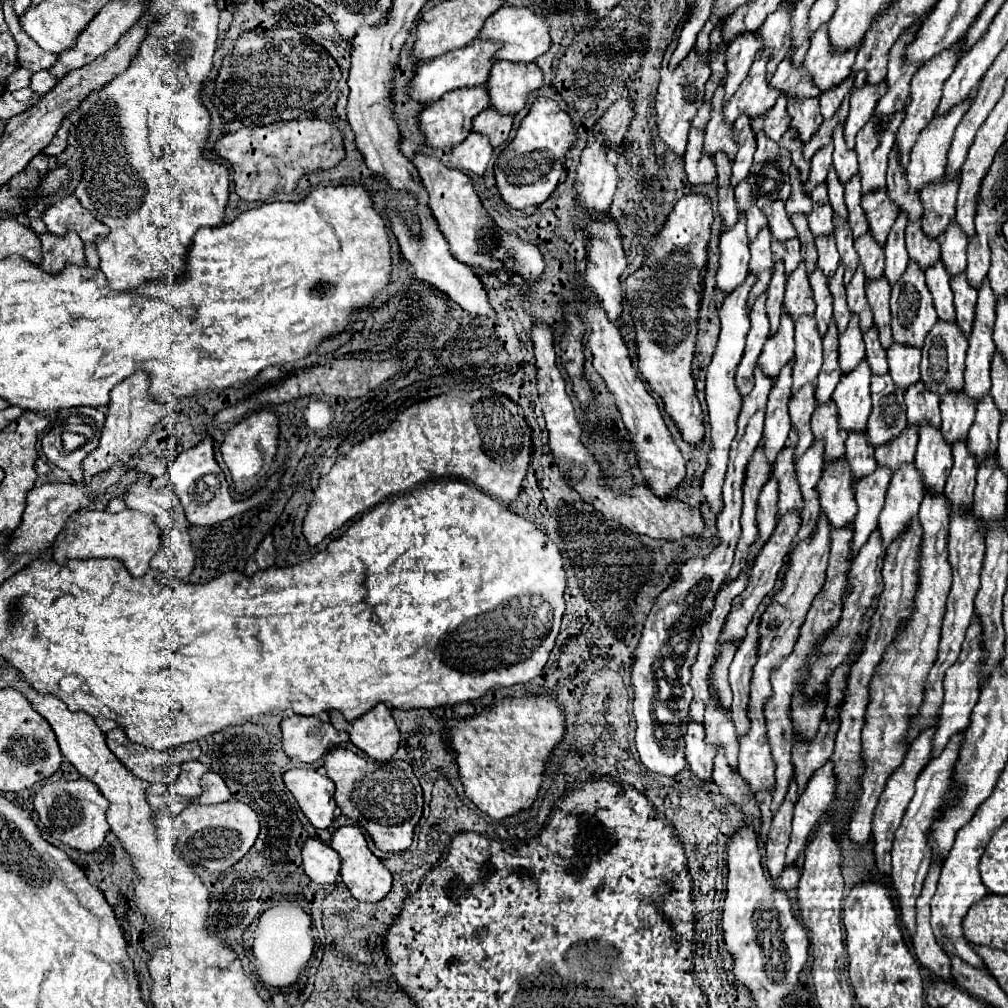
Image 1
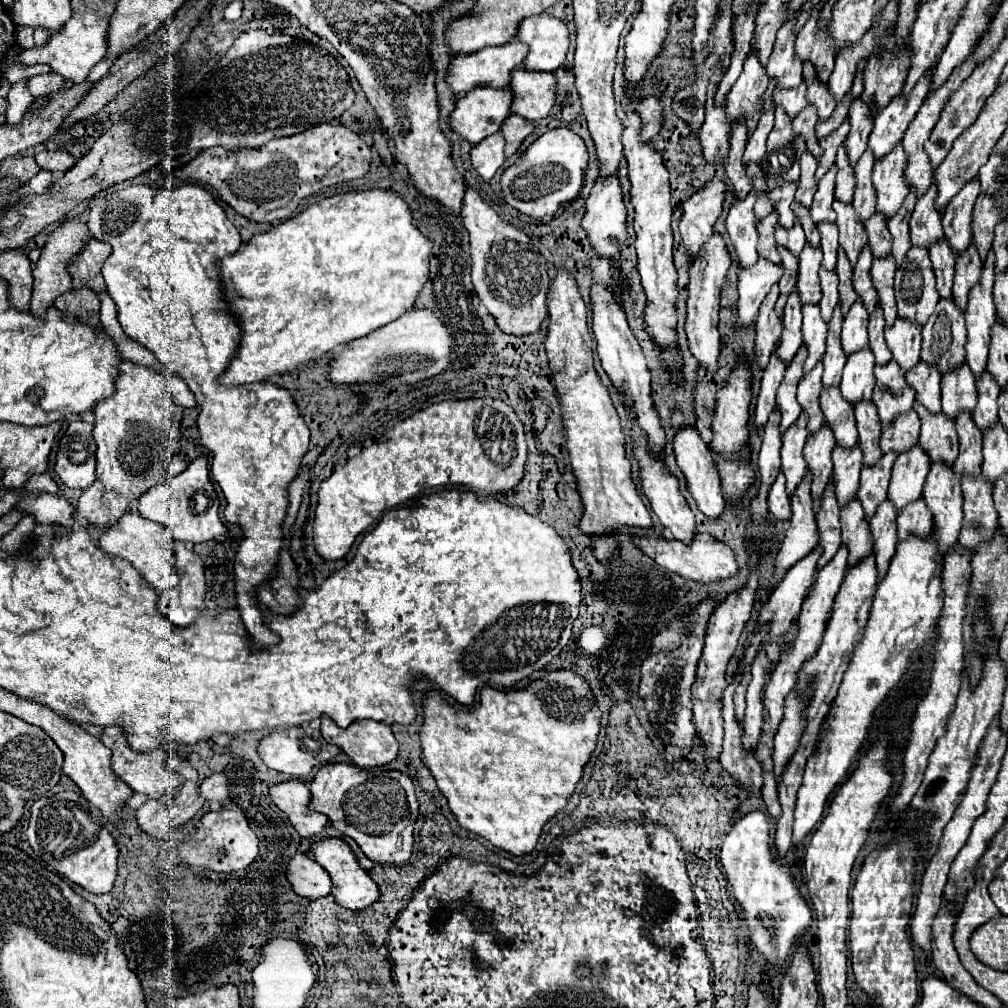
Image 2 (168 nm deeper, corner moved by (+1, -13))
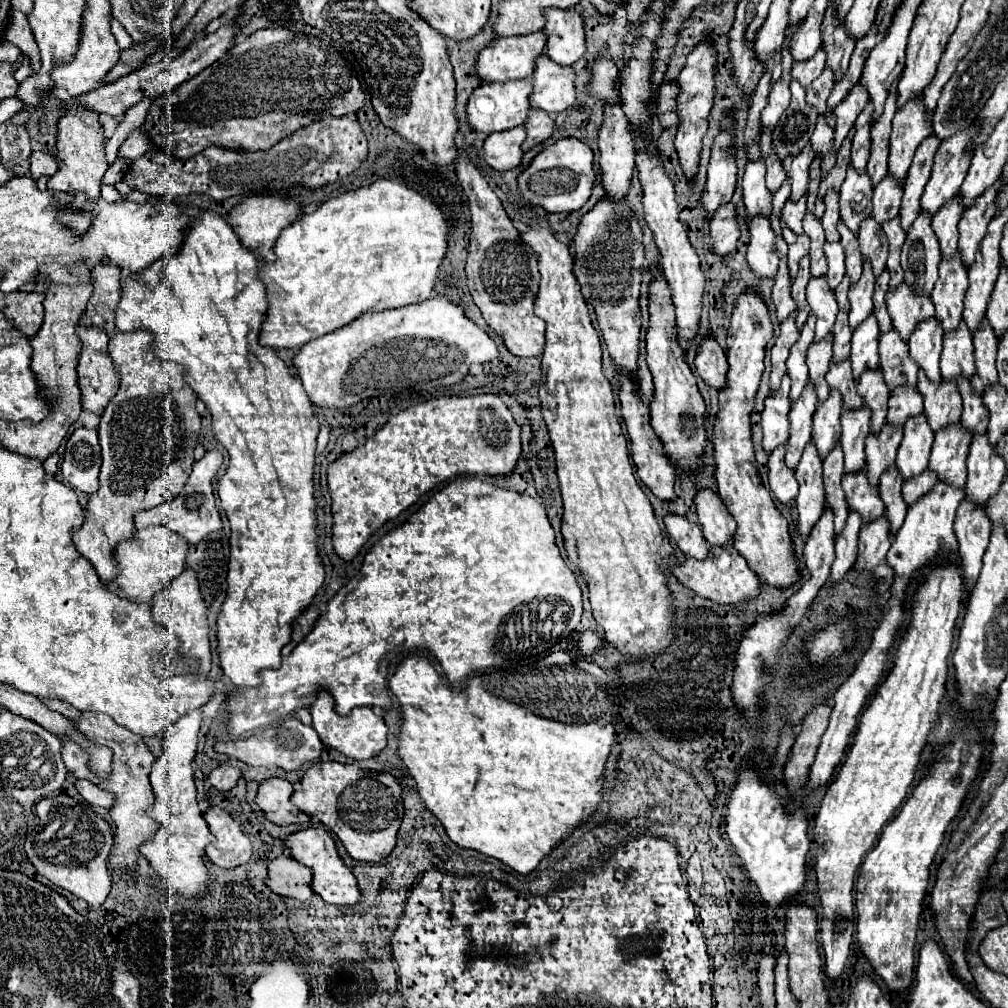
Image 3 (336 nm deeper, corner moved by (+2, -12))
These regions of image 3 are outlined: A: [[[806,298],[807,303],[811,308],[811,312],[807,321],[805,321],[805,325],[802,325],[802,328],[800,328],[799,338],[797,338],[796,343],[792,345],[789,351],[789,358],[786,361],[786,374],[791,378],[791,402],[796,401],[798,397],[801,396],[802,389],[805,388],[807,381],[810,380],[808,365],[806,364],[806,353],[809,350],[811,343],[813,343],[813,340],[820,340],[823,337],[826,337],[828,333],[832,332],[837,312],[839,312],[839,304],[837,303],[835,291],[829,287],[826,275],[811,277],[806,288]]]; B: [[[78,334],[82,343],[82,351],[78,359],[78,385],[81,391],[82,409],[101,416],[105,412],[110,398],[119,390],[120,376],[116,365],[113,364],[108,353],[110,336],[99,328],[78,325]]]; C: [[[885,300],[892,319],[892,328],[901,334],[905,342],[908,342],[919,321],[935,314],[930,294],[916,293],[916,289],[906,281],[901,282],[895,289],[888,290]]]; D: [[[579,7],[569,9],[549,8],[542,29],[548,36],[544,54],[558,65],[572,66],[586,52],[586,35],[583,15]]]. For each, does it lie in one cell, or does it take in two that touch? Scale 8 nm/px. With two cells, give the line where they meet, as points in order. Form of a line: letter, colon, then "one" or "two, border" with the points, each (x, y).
A: two, border (812, 311), (815, 316), (814, 339)
B: one
C: one
D: one

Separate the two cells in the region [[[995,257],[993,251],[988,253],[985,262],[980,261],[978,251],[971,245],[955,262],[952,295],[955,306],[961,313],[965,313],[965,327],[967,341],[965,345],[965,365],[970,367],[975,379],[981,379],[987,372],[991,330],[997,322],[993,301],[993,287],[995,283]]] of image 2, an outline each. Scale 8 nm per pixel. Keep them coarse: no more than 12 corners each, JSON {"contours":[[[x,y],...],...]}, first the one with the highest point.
{"contours":[[[971,245],[955,262],[952,295],[966,312],[983,270]],[[990,251],[965,312],[965,365],[987,372],[995,257]]]}

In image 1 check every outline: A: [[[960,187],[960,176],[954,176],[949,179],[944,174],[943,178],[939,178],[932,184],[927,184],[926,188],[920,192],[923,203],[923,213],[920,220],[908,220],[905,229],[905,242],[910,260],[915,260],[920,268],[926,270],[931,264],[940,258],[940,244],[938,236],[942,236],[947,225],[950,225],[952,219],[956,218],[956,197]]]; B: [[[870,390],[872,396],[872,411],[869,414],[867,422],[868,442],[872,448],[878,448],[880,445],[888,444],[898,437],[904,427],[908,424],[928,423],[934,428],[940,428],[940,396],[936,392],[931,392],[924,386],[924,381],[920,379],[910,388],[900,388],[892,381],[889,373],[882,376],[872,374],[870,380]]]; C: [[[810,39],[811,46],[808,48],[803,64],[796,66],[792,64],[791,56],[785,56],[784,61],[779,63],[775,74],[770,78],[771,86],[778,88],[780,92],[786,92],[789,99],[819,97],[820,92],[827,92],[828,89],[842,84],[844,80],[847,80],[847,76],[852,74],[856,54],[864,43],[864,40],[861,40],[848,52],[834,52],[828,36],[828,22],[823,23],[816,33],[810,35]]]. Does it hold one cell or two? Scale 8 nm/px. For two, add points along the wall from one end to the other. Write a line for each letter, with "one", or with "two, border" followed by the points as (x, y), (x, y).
A: two, border (921, 219), (921, 228), (929, 236), (937, 238)
B: two, border (906, 388), (903, 400), (906, 409), (906, 421), (908, 423)
C: two, border (803, 64), (812, 82), (820, 91)

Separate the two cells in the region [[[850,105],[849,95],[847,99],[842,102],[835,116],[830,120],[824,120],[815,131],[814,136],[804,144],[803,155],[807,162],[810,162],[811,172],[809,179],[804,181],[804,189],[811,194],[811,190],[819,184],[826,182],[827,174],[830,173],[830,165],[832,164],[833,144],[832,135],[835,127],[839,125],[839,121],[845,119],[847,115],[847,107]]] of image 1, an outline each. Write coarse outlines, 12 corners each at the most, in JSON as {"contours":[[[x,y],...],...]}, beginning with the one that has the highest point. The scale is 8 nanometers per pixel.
{"contours":[[[849,95],[835,116],[824,120],[804,144],[803,155],[811,161],[816,150],[832,142],[833,130],[845,119]],[[833,144],[816,150],[804,189],[826,182],[832,164]]]}

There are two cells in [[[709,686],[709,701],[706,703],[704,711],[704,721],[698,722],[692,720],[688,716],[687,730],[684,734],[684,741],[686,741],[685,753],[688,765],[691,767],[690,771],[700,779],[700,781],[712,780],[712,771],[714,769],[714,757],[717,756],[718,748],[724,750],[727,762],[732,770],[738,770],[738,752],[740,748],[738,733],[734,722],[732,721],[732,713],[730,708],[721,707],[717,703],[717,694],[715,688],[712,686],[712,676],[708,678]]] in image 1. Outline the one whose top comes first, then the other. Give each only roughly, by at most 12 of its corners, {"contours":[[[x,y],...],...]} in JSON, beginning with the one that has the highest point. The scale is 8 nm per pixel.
{"contours":[[[708,678],[709,701],[704,721],[706,741],[722,748],[738,770],[740,737],[731,710],[717,703]],[[688,716],[684,741],[691,773],[712,780],[718,748],[705,726]]]}

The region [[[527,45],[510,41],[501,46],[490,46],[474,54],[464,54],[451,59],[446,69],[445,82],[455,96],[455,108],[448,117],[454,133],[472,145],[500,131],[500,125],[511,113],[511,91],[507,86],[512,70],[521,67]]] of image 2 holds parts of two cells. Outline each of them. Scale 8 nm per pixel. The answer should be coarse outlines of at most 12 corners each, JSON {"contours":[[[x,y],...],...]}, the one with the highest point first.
{"contours":[[[510,41],[451,59],[445,82],[460,99],[506,89],[527,45]],[[479,87],[455,101],[454,133],[472,145],[500,131],[511,91]]]}

